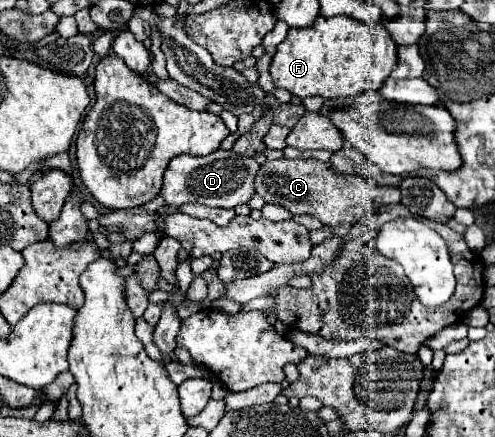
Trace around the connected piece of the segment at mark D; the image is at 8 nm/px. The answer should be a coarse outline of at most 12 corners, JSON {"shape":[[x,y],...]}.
{"shape":[[232,150],[172,158],[160,196],[234,208],[254,194],[258,162]]}

